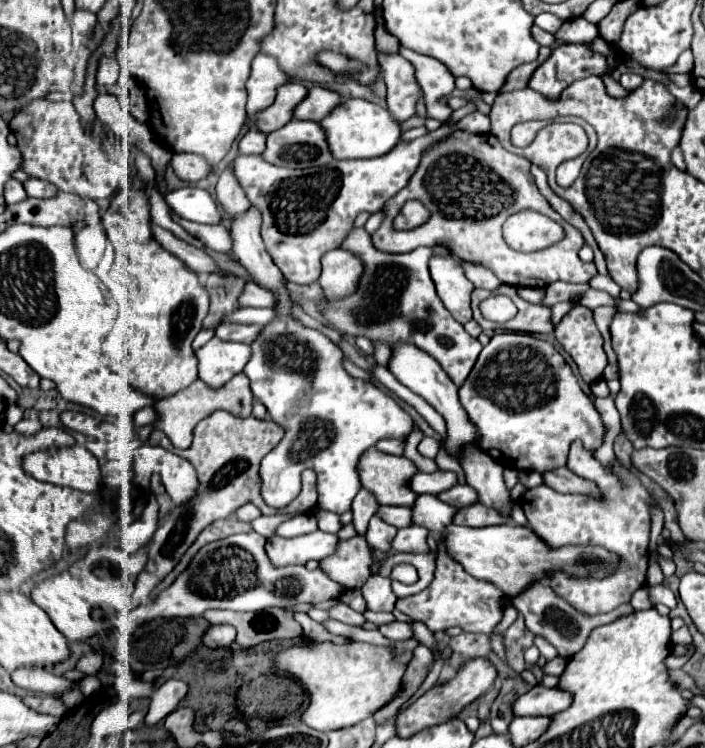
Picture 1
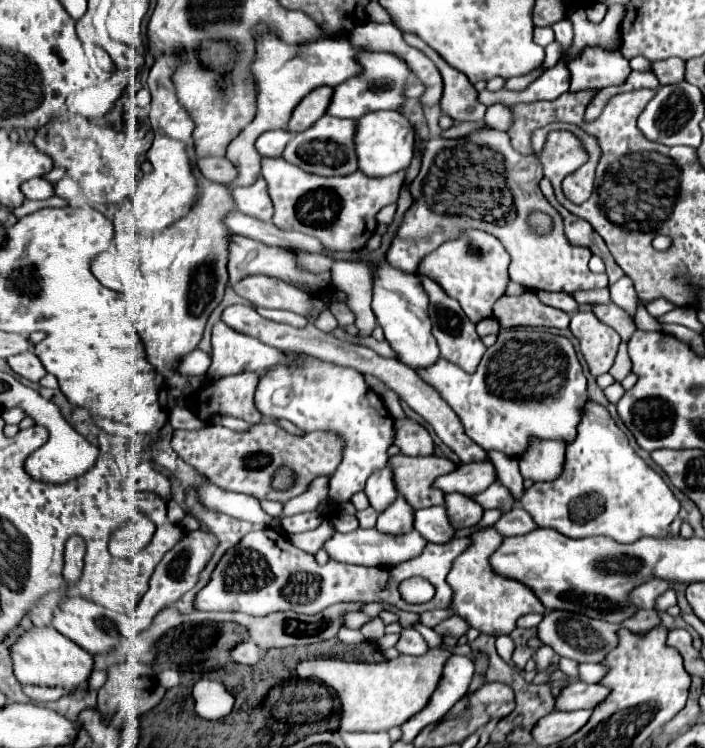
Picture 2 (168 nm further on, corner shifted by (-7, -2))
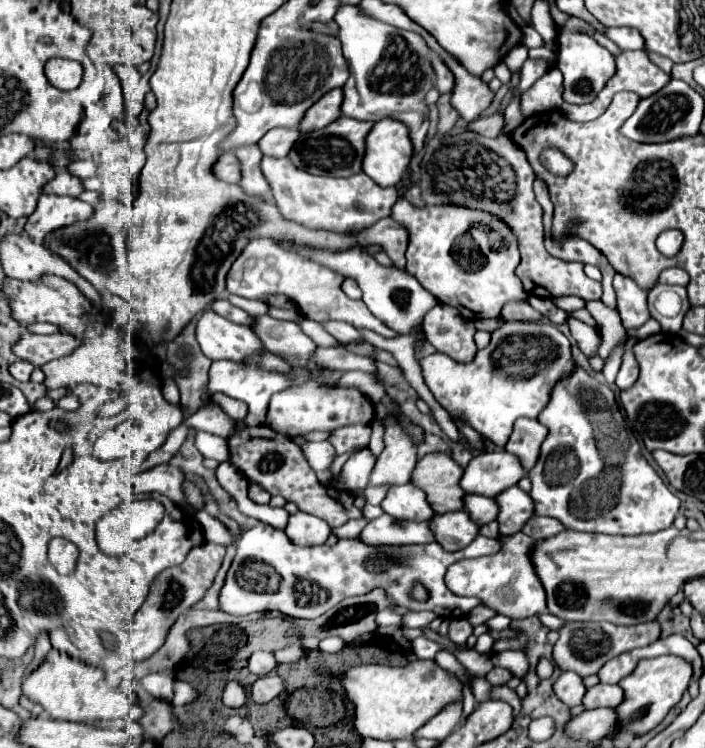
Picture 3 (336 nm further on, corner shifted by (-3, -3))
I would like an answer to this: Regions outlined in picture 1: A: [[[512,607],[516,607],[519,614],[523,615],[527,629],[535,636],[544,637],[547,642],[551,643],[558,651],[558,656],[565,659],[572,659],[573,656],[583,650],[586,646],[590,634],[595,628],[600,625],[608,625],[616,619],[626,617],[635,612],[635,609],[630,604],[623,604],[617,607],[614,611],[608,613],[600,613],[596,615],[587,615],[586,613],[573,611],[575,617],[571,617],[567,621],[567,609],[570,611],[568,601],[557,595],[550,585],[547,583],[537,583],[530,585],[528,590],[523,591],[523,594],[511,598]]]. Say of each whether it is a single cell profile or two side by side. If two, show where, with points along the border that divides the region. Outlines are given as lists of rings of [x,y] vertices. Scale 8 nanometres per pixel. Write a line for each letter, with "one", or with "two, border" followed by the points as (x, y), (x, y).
A: one

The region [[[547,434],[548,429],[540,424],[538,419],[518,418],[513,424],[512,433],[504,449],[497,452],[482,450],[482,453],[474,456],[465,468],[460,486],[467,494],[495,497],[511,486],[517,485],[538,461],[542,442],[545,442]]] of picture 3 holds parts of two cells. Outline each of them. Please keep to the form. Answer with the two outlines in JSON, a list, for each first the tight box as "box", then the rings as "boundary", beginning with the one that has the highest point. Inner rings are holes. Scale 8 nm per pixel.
[{"box":[503,417,548,471],"boundary":[[[521,417],[514,422],[512,433],[503,448],[517,456],[524,469],[530,471],[538,461],[547,434],[548,429],[538,419]]]},{"box":[460,449,527,497],"boundary":[[[506,449],[490,452],[482,450],[465,468],[460,486],[467,494],[495,497],[517,485],[527,470],[517,456]]]}]

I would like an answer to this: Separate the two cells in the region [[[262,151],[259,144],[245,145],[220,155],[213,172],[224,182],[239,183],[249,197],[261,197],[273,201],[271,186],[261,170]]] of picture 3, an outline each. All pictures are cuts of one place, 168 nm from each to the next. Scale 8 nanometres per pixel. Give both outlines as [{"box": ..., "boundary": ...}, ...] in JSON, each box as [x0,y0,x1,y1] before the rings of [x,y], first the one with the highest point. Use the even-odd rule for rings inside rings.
[{"box":[234,144,273,201],"boundary":[[[259,144],[245,145],[234,149],[241,165],[242,178],[239,185],[243,193],[249,197],[261,197],[265,201],[273,201],[271,186],[264,173],[261,170],[261,160],[263,159],[262,151]]]},{"box":[213,152,242,184],"boundary":[[[226,152],[220,155],[213,169],[214,175],[224,182],[236,184],[242,178],[241,165],[233,152]]]}]

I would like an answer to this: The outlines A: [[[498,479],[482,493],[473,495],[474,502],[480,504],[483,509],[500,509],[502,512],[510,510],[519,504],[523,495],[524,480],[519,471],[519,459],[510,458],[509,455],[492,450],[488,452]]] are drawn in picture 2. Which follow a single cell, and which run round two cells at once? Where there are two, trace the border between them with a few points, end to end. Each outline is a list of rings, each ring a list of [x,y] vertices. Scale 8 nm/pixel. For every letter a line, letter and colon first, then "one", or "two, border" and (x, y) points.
A: two, border (497, 480), (508, 490), (515, 503)

